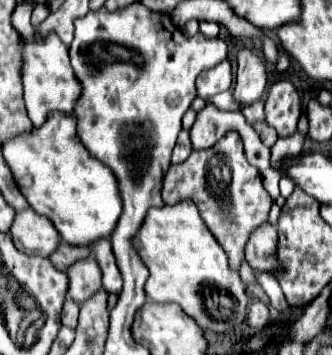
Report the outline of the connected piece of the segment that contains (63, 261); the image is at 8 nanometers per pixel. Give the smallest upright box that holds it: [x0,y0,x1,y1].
[49,240,93,272]

